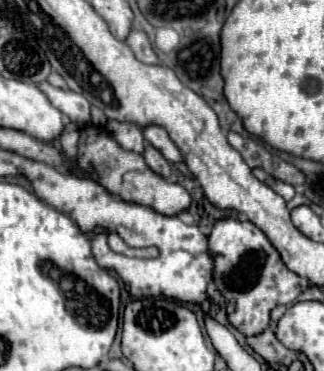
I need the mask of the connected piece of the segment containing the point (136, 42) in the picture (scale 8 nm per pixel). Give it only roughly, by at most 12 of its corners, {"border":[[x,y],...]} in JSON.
{"border":[[132,31],[126,43],[140,61],[160,63],[144,31]]}

